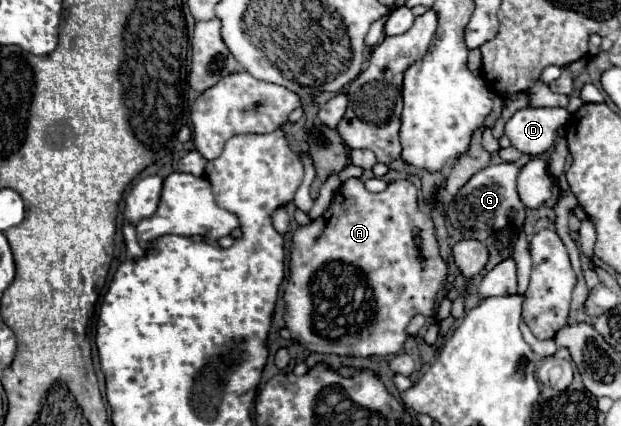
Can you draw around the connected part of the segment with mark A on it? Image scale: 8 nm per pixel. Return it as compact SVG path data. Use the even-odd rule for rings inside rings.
M358 178L346 180L340 190L334 194L334 200L330 204L330 208L324 212L324 216L312 220L312 224L298 228L298 234L294 232L294 250L290 256L290 282L286 282L286 290L284 290L284 302L286 302L286 314L284 314L284 322L286 328L292 334L292 340L296 340L298 344L304 344L306 350L310 352L320 352L320 354L336 354L336 356L390 356L390 354L398 354L406 342L406 326L412 320L412 316L416 314L424 314L430 316L432 308L434 308L434 298L436 292L440 288L440 282L446 278L448 268L444 264L444 260L440 258L438 252L438 240L436 240L436 230L432 224L432 218L420 210L418 200L416 200L416 188L410 180L394 180L388 184L388 188L380 194L372 194L364 188L364 182ZM412 228L420 228L420 236L422 236L422 250L418 250L414 246L414 238L412 238Z

